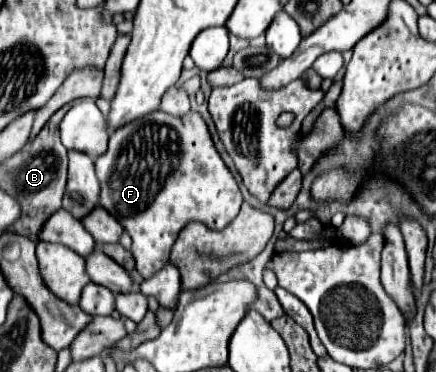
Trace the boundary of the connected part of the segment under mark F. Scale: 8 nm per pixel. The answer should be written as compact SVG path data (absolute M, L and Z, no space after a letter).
M154 111L152 115L116 129L108 141L108 151L96 159L96 175L102 187L100 205L114 215L132 237L132 255L136 259L136 269L144 279L164 267L178 233L190 221L200 221L212 229L224 229L238 215L242 205L240 187L218 155L208 125L198 111L188 111L188 115L180 117Z

